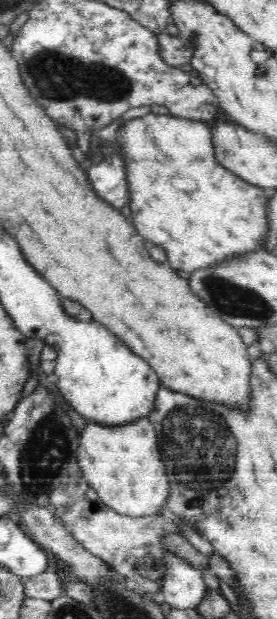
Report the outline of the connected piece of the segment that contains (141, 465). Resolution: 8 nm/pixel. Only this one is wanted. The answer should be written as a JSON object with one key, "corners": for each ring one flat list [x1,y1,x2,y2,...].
{"corners":[[149,418,116,424,115,427,89,420,81,432,76,454,75,467,82,469,88,485,99,494,107,507,129,517,155,516,159,511,166,513,171,486,161,461,157,435]]}

